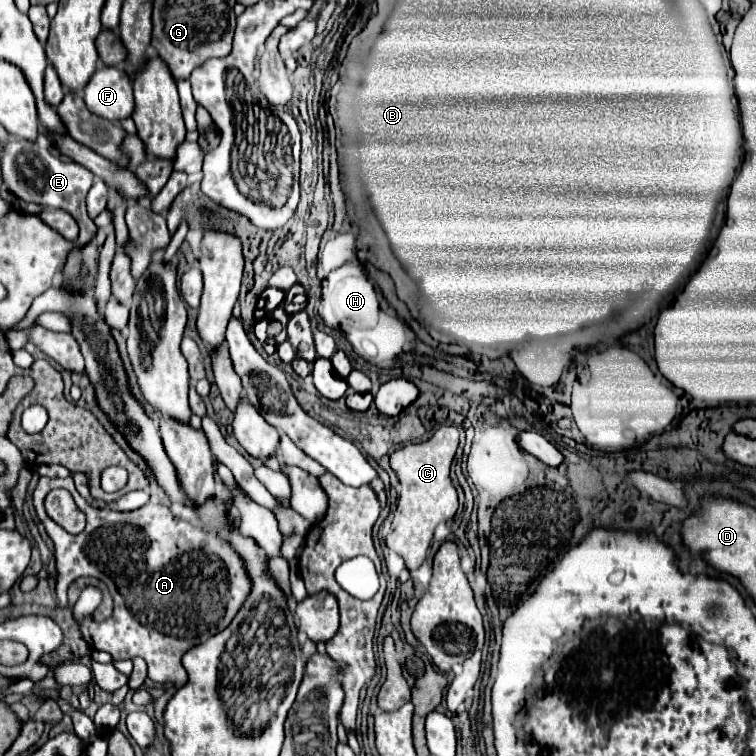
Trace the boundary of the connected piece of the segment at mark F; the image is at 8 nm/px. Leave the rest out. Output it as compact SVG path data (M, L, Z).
M100 63L84 89L84 103L92 115L108 121L132 117L134 97L128 73Z

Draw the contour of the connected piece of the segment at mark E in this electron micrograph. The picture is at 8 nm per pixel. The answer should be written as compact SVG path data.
M12 139L2 155L2 177L4 177L4 187L10 193L14 193L18 199L68 211L80 225L76 247L86 247L96 235L98 227L94 225L94 221L88 217L88 211L86 211L86 195L92 187L94 175L86 167L74 161L62 161L54 157L42 141L32 143L24 139L22 141Z

